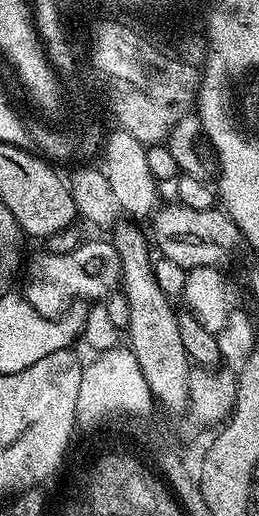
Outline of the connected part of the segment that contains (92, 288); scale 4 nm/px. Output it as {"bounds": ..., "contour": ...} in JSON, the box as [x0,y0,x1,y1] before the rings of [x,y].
{"bounds":[22,240,122,318],"contour":[[[85,240],[68,254],[52,254],[39,251],[27,260],[24,276],[26,287],[22,289],[31,306],[43,317],[59,318],[72,301],[76,299],[105,300],[115,292],[122,281],[121,260],[117,249],[109,240]]]}

